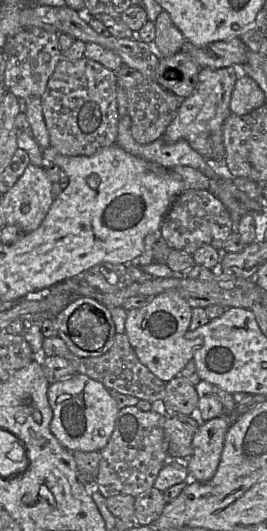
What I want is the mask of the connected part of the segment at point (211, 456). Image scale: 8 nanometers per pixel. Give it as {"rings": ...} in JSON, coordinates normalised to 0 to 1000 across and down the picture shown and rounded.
{"rings":[[[884,766],[865,778],[839,778],[820,785],[757,795],[723,821],[723,853],[708,863],[700,876],[704,900],[712,906],[775,908],[805,895],[828,855],[839,844],[846,815],[873,797],[880,797],[910,780],[884,776]]]}

